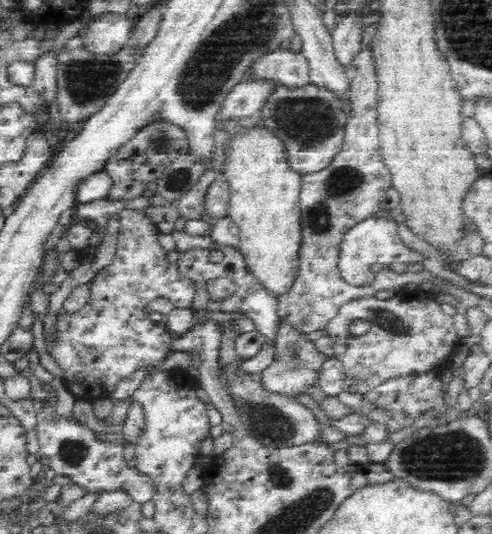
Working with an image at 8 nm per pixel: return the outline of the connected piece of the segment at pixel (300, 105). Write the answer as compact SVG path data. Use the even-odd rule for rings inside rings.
M312 83L298 89L278 85L259 110L259 115L265 125L285 142L292 168L301 174L316 173L329 167L342 149L348 115L346 100L348 97L344 97L344 92Z

